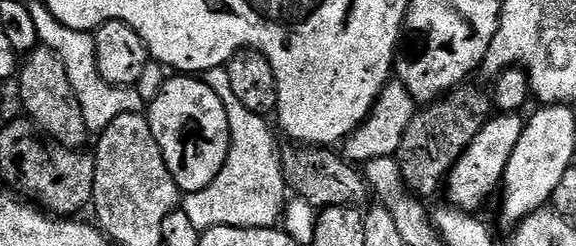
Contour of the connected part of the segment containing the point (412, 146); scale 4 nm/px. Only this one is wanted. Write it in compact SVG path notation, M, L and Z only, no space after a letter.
M459 85L449 92L448 97L443 97L418 109L403 135L400 162L404 173L404 181L410 186L411 191L419 197L434 195L437 191L441 192L443 190L451 169L464 153L464 149L468 149L468 145L472 145L476 133L480 133L480 129L484 129L484 125L492 117L491 96L487 92L485 95L478 87L470 86Z

